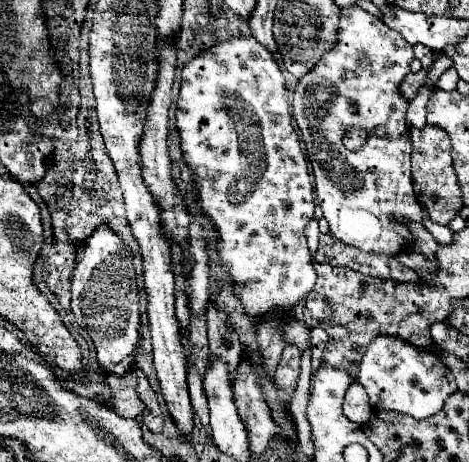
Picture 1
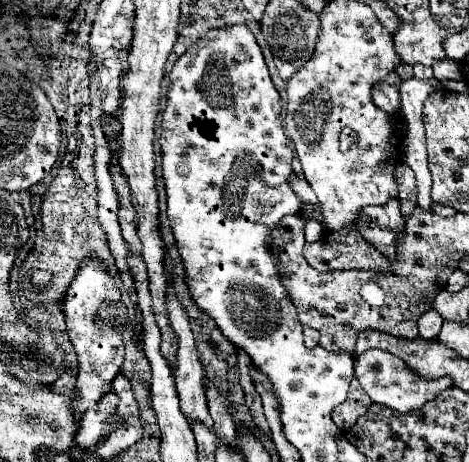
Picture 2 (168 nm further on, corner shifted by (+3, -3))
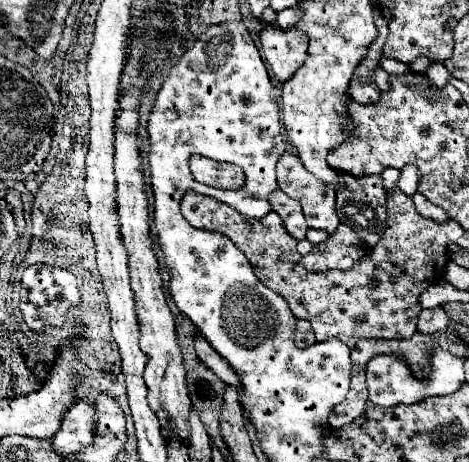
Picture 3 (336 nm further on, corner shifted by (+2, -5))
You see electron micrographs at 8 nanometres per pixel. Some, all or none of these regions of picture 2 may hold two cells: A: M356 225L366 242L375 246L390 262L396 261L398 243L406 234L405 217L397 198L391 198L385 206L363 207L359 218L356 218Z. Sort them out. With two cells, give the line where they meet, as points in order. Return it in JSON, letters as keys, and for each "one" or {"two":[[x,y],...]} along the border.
{"A":"one"}

